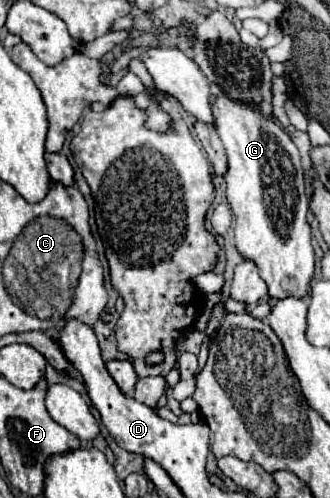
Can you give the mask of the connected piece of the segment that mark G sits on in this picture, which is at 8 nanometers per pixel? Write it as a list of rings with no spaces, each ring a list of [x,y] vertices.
[[[210,83],[210,105],[214,109],[214,121],[218,135],[226,147],[228,155],[228,171],[226,179],[226,197],[228,205],[232,207],[236,227],[234,239],[238,251],[254,261],[260,269],[262,279],[268,283],[270,297],[306,297],[308,285],[314,273],[314,249],[310,245],[310,225],[306,223],[308,213],[308,197],[306,197],[306,183],[300,165],[300,153],[288,133],[272,121],[270,115],[254,109],[250,103],[230,99],[220,85]]]

